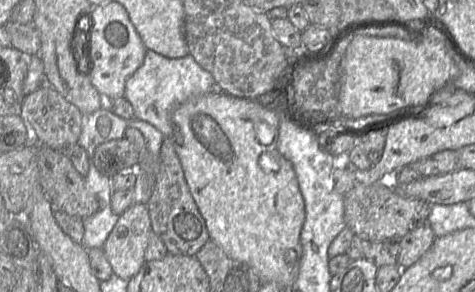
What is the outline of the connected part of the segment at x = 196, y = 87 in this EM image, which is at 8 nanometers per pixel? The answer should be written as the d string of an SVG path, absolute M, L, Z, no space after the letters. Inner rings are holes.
M146 50L142 65L126 80L124 98L131 104L136 119L154 126L164 138L171 138L174 110L189 99L214 90L217 88L212 75L204 70L192 56L170 59Z

